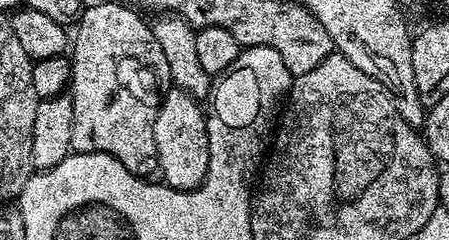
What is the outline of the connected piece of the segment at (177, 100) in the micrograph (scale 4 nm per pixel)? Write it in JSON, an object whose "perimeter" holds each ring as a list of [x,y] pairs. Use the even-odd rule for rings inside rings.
{"perimeter":[[[173,87],[161,98],[161,106],[155,115],[155,151],[159,159],[159,173],[164,184],[172,189],[194,189],[203,183],[209,162],[207,143],[207,113],[198,98]]]}

